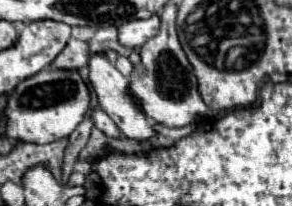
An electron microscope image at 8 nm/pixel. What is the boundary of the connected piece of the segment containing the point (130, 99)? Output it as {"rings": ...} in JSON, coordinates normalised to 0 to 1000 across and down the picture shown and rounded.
{"rings":[[[332,262],[332,272],[305,282],[305,388],[325,427],[346,534],[380,563],[380,583],[408,612],[421,660],[435,660],[449,680],[469,680],[469,689],[503,689],[510,670],[524,670],[538,650],[524,631],[524,592],[490,544],[483,485],[462,456],[449,456],[449,437],[442,437],[442,379],[428,379],[353,262]]]}

